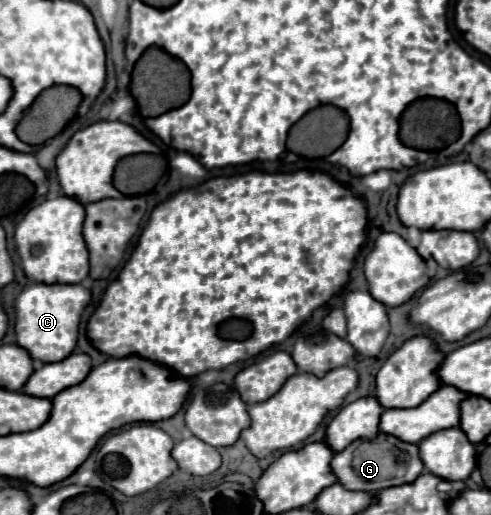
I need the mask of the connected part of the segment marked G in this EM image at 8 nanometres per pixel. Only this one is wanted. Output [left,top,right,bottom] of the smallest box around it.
[330,435,418,493]

